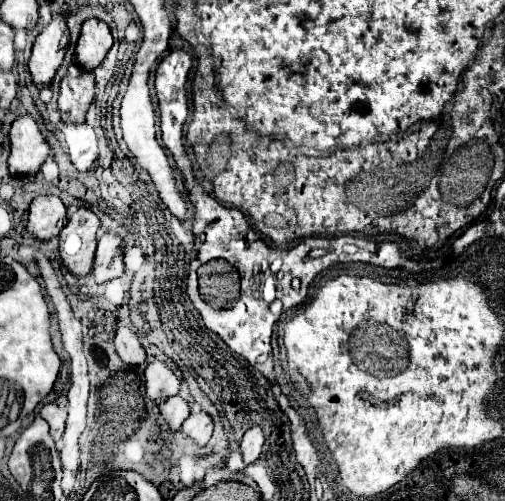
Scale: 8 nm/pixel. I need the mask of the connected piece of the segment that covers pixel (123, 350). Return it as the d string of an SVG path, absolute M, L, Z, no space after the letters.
M122 327L116 331L116 339L114 339L114 347L116 347L116 353L118 357L126 363L126 365L142 365L146 361L146 353L138 341L138 335L128 329L128 327Z

